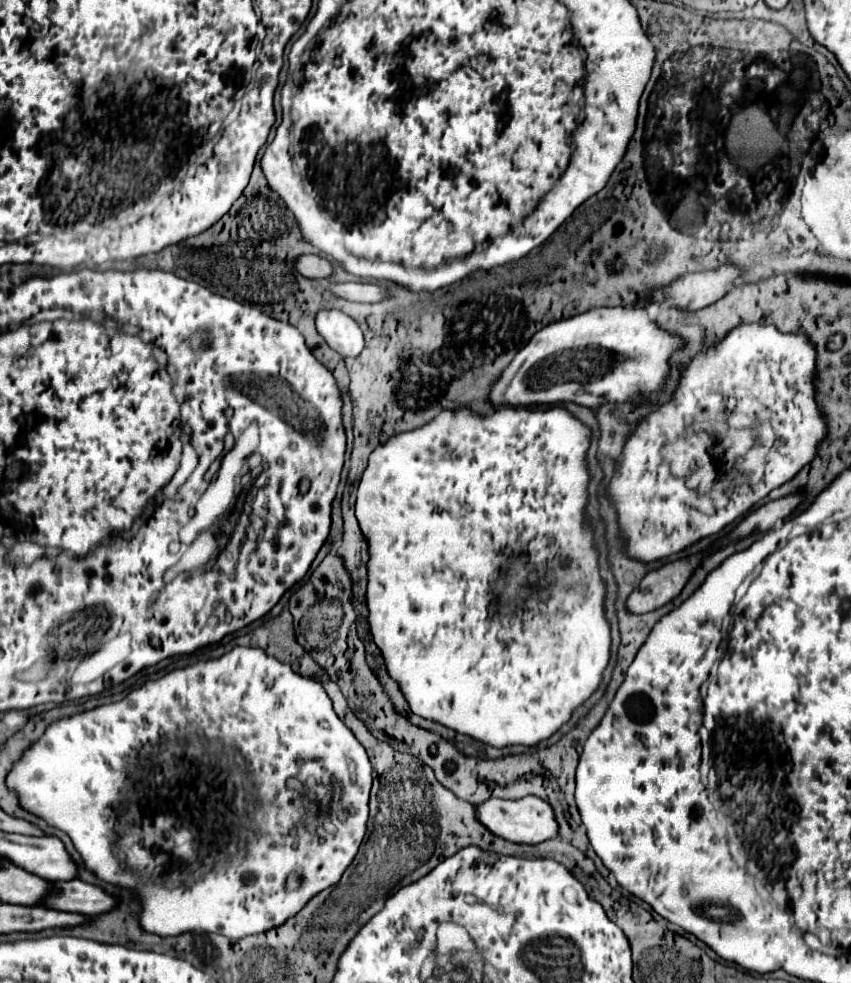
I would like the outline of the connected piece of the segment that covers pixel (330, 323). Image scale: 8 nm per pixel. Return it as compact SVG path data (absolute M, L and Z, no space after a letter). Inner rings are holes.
M322 309L316 317L316 329L342 357L358 357L364 349L364 335L358 323L342 311Z

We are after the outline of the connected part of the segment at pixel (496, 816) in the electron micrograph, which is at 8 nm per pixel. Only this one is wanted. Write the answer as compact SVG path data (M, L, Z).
M522 797L516 801L506 799L488 799L478 805L474 805L476 819L496 837L508 839L512 843L524 843L524 845L536 845L546 839L552 839L558 835L558 825L554 823L554 815L550 813L550 805L538 797Z

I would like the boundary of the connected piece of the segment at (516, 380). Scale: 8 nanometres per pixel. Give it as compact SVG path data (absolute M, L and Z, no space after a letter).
M612 307L590 309L568 319L554 321L532 335L532 339L518 351L508 367L490 385L490 405L554 405L576 403L584 407L596 407L604 401L624 401L636 393L650 395L664 383L668 373L668 357L682 345L678 335L668 335L648 317L644 307Z

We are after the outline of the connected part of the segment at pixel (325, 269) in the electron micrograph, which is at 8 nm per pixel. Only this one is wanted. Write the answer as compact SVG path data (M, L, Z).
M300 255L296 259L296 271L308 279L322 279L332 273L332 265L320 255Z

